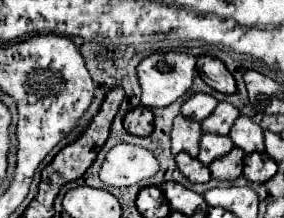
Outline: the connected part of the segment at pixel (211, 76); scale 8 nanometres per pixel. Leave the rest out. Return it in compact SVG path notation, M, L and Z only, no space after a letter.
M211 56L197 58L197 72L203 78L203 82L213 90L221 94L235 94L235 80L221 60Z

